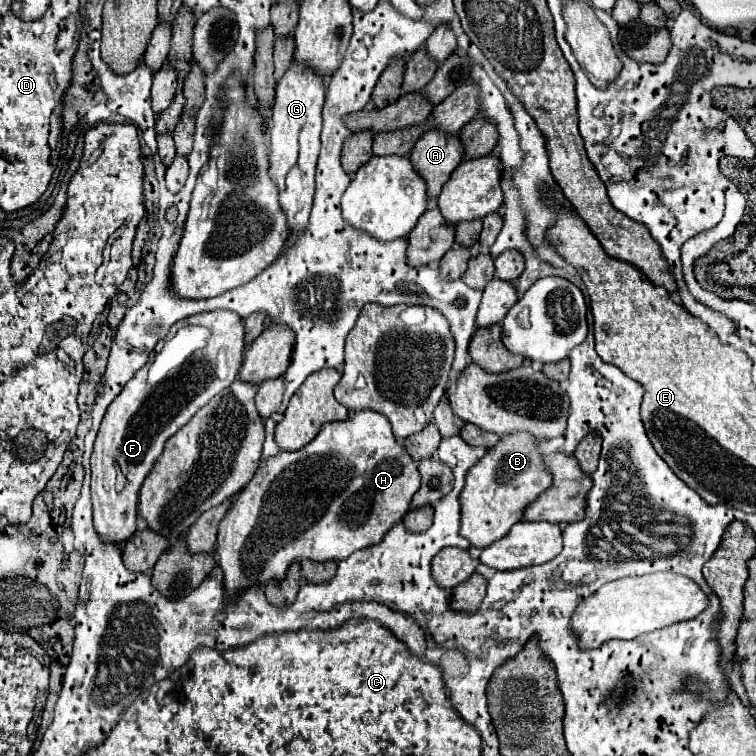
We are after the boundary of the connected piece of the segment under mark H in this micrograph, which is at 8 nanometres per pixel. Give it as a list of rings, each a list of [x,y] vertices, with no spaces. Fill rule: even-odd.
[[[361,409],[361,411],[355,411],[351,413],[349,419],[345,421],[331,421],[331,423],[325,423],[323,429],[319,431],[319,435],[309,443],[305,445],[303,449],[297,449],[297,451],[281,451],[279,455],[271,457],[265,461],[265,469],[267,469],[267,475],[263,477],[259,471],[255,473],[255,477],[247,483],[247,487],[235,497],[229,513],[225,515],[225,519],[219,523],[219,535],[217,535],[217,549],[215,549],[215,555],[219,557],[219,569],[223,571],[225,575],[225,589],[229,593],[239,593],[241,589],[249,589],[251,585],[265,585],[267,581],[271,581],[273,577],[281,579],[285,577],[289,565],[293,561],[301,561],[303,557],[309,557],[313,561],[327,561],[327,559],[335,559],[335,561],[341,561],[341,559],[347,559],[351,553],[363,549],[363,547],[369,547],[369,545],[375,545],[375,543],[381,543],[385,533],[403,519],[403,515],[411,509],[411,497],[417,493],[419,485],[421,485],[421,477],[419,477],[419,471],[417,471],[417,463],[413,461],[413,457],[409,457],[409,453],[405,451],[403,445],[397,443],[397,439],[393,437],[391,433],[391,425],[389,425],[389,419],[377,411],[371,411],[371,409]]]

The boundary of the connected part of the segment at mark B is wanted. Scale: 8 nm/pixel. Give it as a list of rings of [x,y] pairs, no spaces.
[[[509,433],[469,469],[461,491],[461,537],[471,545],[485,549],[505,537],[509,529],[523,519],[525,507],[549,489],[551,473],[543,465],[543,455],[531,433]]]

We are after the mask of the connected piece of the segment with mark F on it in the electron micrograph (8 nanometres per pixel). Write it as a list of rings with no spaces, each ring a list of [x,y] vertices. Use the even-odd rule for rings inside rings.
[[[217,309],[217,311],[209,311],[209,313],[201,313],[201,315],[193,315],[193,317],[187,317],[179,323],[175,323],[169,331],[167,337],[173,337],[177,333],[179,327],[189,327],[189,325],[199,325],[199,327],[207,327],[213,335],[207,343],[207,347],[195,351],[187,361],[185,365],[179,369],[177,375],[173,377],[167,377],[163,379],[161,383],[157,385],[149,385],[147,381],[147,371],[149,371],[149,365],[153,361],[153,355],[149,359],[149,363],[141,369],[141,373],[137,373],[125,387],[123,391],[117,395],[117,399],[109,405],[105,417],[103,417],[103,423],[101,423],[101,429],[97,433],[97,439],[95,439],[95,449],[93,449],[93,455],[91,455],[91,497],[93,497],[93,523],[95,523],[95,529],[97,533],[101,535],[103,541],[109,541],[109,543],[125,543],[127,539],[133,537],[135,533],[135,519],[137,519],[137,499],[139,499],[139,489],[147,477],[147,473],[151,471],[153,463],[157,461],[157,457],[161,455],[163,451],[163,445],[165,441],[175,435],[203,405],[207,405],[217,393],[221,393],[223,389],[227,389],[239,369],[241,369],[241,363],[243,363],[243,357],[245,357],[245,327],[243,327],[243,319],[237,317],[237,313],[233,311],[227,311],[227,309]],[[115,465],[119,465],[121,473],[125,475],[127,479],[127,485],[123,491],[117,491],[115,489],[115,477],[117,477],[117,471],[115,471]]]

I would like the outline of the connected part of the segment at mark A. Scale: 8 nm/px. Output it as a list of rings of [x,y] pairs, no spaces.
[[[427,129],[421,139],[415,143],[413,151],[411,151],[411,163],[415,165],[415,169],[419,171],[421,177],[425,177],[427,181],[427,193],[429,197],[437,197],[441,193],[443,183],[449,179],[449,175],[453,173],[453,169],[463,161],[463,143],[459,139],[459,135],[449,135],[445,131],[439,129]]]

